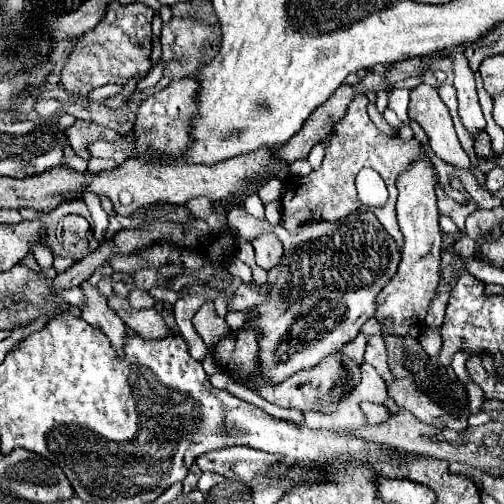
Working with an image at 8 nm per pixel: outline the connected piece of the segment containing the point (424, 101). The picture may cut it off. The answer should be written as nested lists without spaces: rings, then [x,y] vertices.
[[[419,84],[411,90],[409,118],[419,122],[429,138],[431,150],[447,164],[463,170],[471,170],[471,160],[461,148],[453,119],[441,102],[437,90],[427,84]]]

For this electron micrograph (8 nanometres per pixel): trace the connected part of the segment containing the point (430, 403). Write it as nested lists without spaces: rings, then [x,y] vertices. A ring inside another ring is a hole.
[[[383,334],[383,340],[387,346],[387,364],[393,374],[393,380],[387,382],[387,392],[397,402],[397,406],[403,410],[409,410],[421,422],[435,426],[435,428],[451,428],[457,432],[467,428],[469,414],[465,412],[467,392],[465,392],[463,384],[449,382],[443,368],[433,366],[431,358],[423,352],[423,348],[417,340],[401,338],[401,336],[393,336],[393,334]]]

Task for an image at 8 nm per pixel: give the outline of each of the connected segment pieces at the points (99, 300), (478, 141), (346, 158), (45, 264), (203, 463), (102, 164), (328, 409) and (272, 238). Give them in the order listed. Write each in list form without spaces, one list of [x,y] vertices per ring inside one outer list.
[[[81,286],[81,288],[87,298],[87,306],[83,308],[81,318],[91,326],[103,330],[113,350],[123,358],[123,346],[127,342],[127,326],[115,312],[111,312],[111,308],[107,306],[107,298],[99,294],[97,286]]]
[[[479,132],[477,136],[475,136],[475,152],[479,154],[479,158],[491,158],[493,154],[491,154],[491,140],[489,140],[489,136],[487,136],[487,132]]]
[[[357,92],[345,112],[345,116],[333,124],[333,132],[325,146],[325,160],[319,170],[313,170],[309,176],[295,176],[287,182],[285,196],[281,198],[283,206],[283,226],[289,232],[295,232],[299,224],[305,224],[309,220],[327,220],[337,222],[353,212],[365,212],[365,206],[357,198],[355,190],[355,176],[361,168],[373,168],[381,174],[381,178],[387,184],[389,200],[383,208],[371,208],[371,212],[377,216],[377,220],[385,226],[385,230],[391,234],[391,238],[397,242],[397,246],[403,246],[403,234],[399,230],[397,218],[395,218],[395,202],[397,202],[397,188],[395,180],[399,172],[409,168],[413,160],[421,156],[421,148],[417,150],[417,140],[411,138],[409,142],[403,142],[397,134],[389,136],[381,132],[371,118],[367,116],[367,98],[363,92]]]
[[[33,245],[31,250],[41,269],[46,270],[53,267],[54,256],[48,248],[41,245]]]
[[[231,446],[231,448],[219,448],[219,450],[205,452],[203,456],[195,460],[195,464],[201,470],[217,472],[225,478],[239,478],[249,484],[253,476],[265,472],[271,466],[271,462],[275,464],[279,460],[281,456],[271,456],[267,452],[255,452],[253,448]]]
[[[91,157],[88,161],[87,170],[91,173],[97,173],[99,170],[113,170],[117,166],[113,159],[103,159]]]
[[[327,356],[315,368],[301,370],[301,372],[297,372],[295,376],[291,376],[289,380],[281,382],[281,384],[263,384],[263,386],[259,386],[257,394],[261,398],[265,398],[267,402],[271,402],[271,404],[277,404],[281,408],[295,408],[295,410],[301,410],[303,414],[307,414],[307,412],[333,414],[339,408],[339,402],[347,396],[347,394],[333,394],[333,390],[343,380],[343,372],[345,372],[345,368],[341,366],[339,356]]]
[[[273,232],[261,234],[255,240],[251,240],[253,248],[255,248],[255,258],[257,258],[257,266],[261,266],[263,270],[271,270],[277,262],[279,256],[283,254],[281,244],[277,240],[277,236]]]

